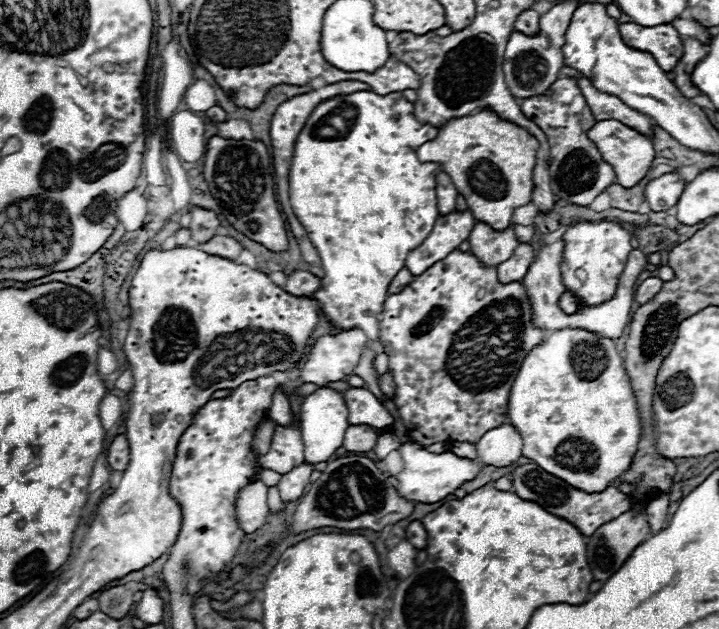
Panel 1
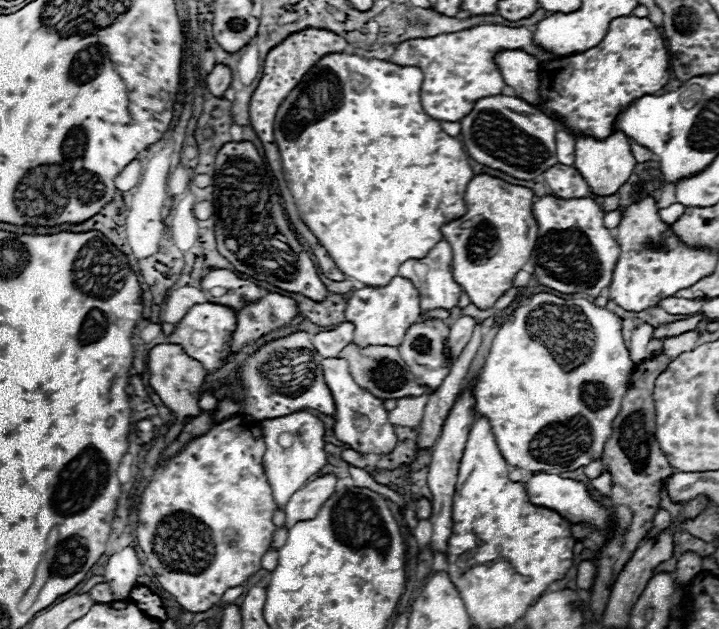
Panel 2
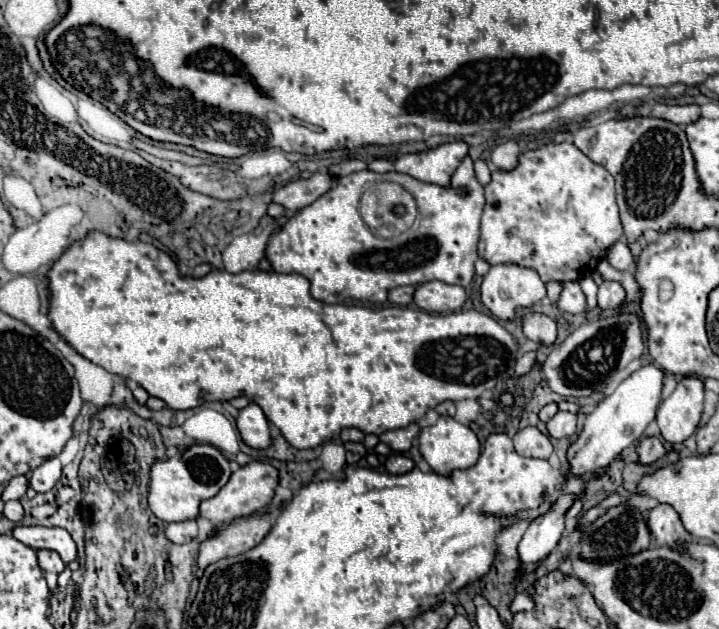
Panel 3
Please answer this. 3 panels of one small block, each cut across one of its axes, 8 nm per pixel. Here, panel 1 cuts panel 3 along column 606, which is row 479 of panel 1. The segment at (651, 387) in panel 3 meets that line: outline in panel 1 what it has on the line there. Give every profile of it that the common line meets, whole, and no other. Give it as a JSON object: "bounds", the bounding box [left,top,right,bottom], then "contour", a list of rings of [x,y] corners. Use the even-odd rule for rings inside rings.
{"bounds":[396,442,482,504],"contour":[[[404,442],[400,446],[400,454],[402,454],[404,468],[396,476],[396,482],[398,482],[396,490],[402,498],[406,498],[410,502],[424,502],[424,504],[438,502],[438,500],[446,498],[448,494],[452,494],[462,482],[476,478],[480,466],[482,466],[478,462],[470,462],[466,458],[460,458],[452,452],[442,452],[442,454],[428,452],[424,446],[420,446],[416,442]]]}

